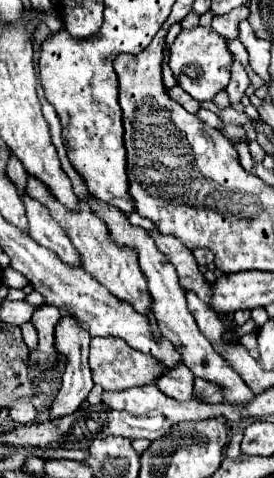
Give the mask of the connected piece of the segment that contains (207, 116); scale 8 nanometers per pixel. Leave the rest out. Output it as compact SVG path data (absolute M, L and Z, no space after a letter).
M201 108L201 110L197 112L197 116L199 116L205 124L209 124L209 126L213 126L213 128L217 128L217 130L221 130L221 128L223 128L223 126L221 126L221 118L219 118L215 112L211 112L211 110Z

